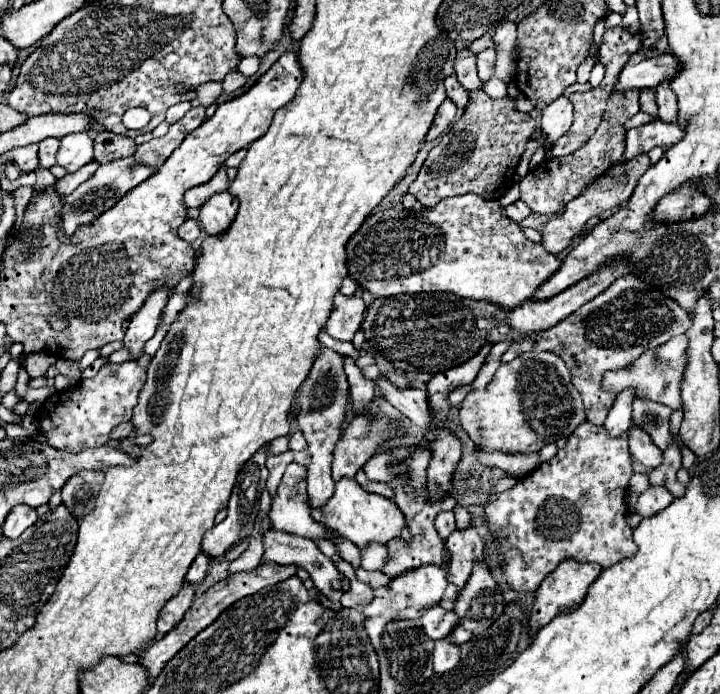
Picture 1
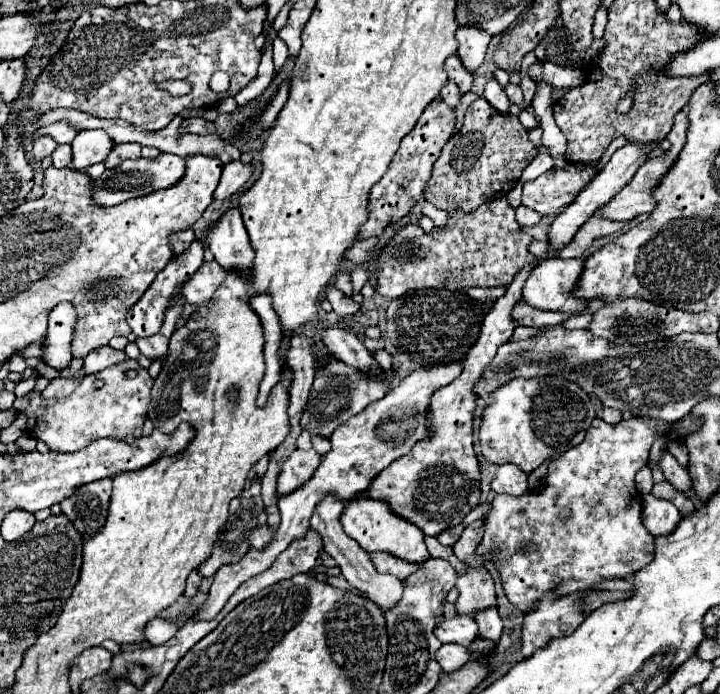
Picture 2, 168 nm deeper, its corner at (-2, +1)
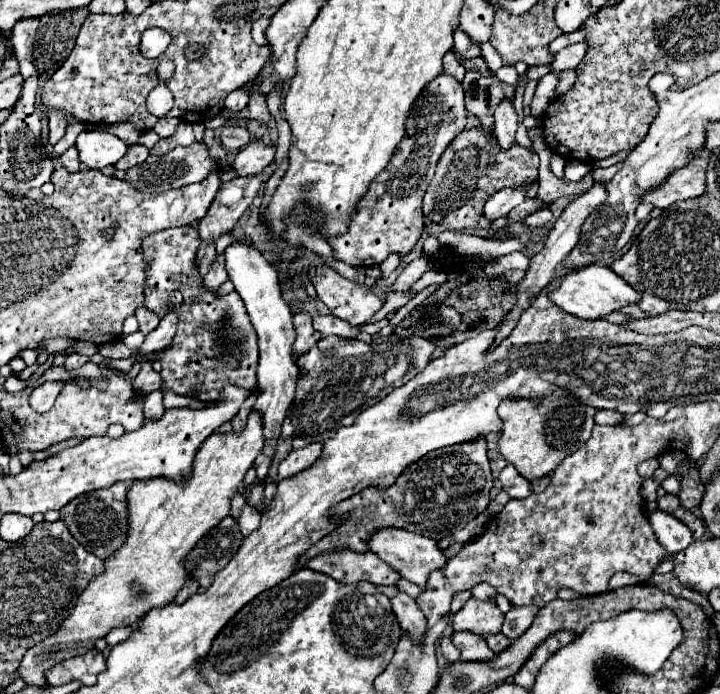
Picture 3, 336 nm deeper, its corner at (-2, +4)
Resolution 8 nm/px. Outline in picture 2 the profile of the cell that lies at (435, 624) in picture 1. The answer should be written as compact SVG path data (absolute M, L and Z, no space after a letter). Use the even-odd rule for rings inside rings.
M455 615L453 619L445 619L437 629L435 635L441 643L457 643L469 649L473 641L479 639L479 629L473 617L467 615Z

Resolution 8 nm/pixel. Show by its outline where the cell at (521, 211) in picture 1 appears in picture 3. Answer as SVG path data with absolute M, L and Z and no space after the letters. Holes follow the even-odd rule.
M541 208L541 210L525 216L525 218L523 218L523 224L525 224L525 226L531 226L531 228L539 228L539 226L547 224L549 220L553 220L551 210L549 210L549 208Z

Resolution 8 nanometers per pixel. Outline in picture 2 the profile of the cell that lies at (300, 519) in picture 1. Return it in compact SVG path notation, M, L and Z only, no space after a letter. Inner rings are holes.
M315 449L309 451L293 451L291 457L285 461L279 479L277 479L277 493L285 495L295 491L303 485L303 481L309 481L315 469L321 463L321 455Z

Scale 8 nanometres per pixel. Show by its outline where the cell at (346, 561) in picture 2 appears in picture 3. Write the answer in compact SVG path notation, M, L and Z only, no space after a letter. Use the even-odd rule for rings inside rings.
M399 592L397 596L391 598L391 606L401 628L407 630L411 636L415 636L415 640L419 640L419 636L425 634L425 616L417 608L415 600L405 592Z

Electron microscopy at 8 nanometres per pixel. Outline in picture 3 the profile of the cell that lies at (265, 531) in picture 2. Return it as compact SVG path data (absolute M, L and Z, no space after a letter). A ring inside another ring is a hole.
M245 506L239 516L239 528L243 536L249 536L251 532L255 532L259 528L259 520L261 520L261 512L253 506Z

